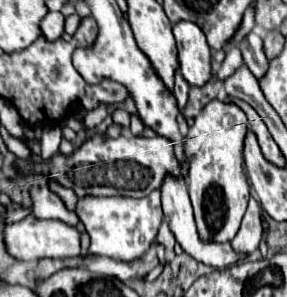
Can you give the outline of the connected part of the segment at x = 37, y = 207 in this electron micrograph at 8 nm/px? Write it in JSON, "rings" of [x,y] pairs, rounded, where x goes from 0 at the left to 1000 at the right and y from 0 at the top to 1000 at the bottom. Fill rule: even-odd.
{"rings":[[[143,623],[136,643],[108,636],[115,657],[115,690],[108,690],[108,724],[122,724],[129,737],[206,737],[247,764],[268,758],[268,724],[261,710],[233,704],[226,684],[213,677],[206,657],[192,657],[171,623]],[[115,650],[143,650],[143,657],[115,657]]]}

